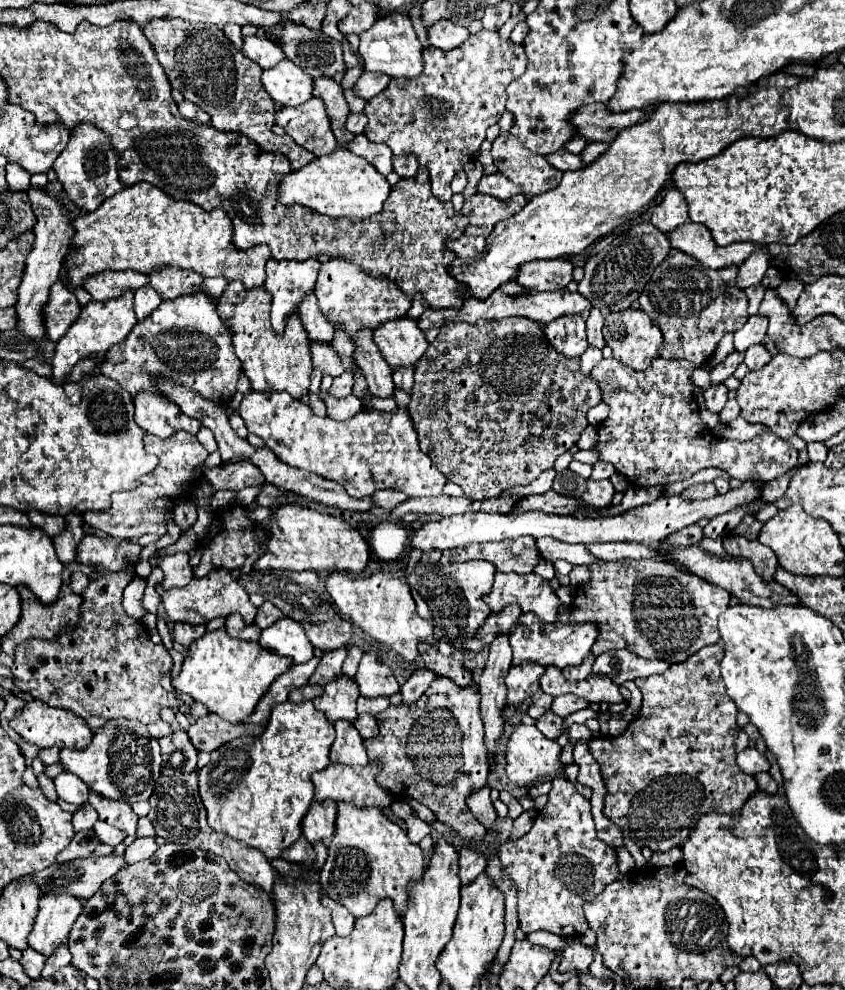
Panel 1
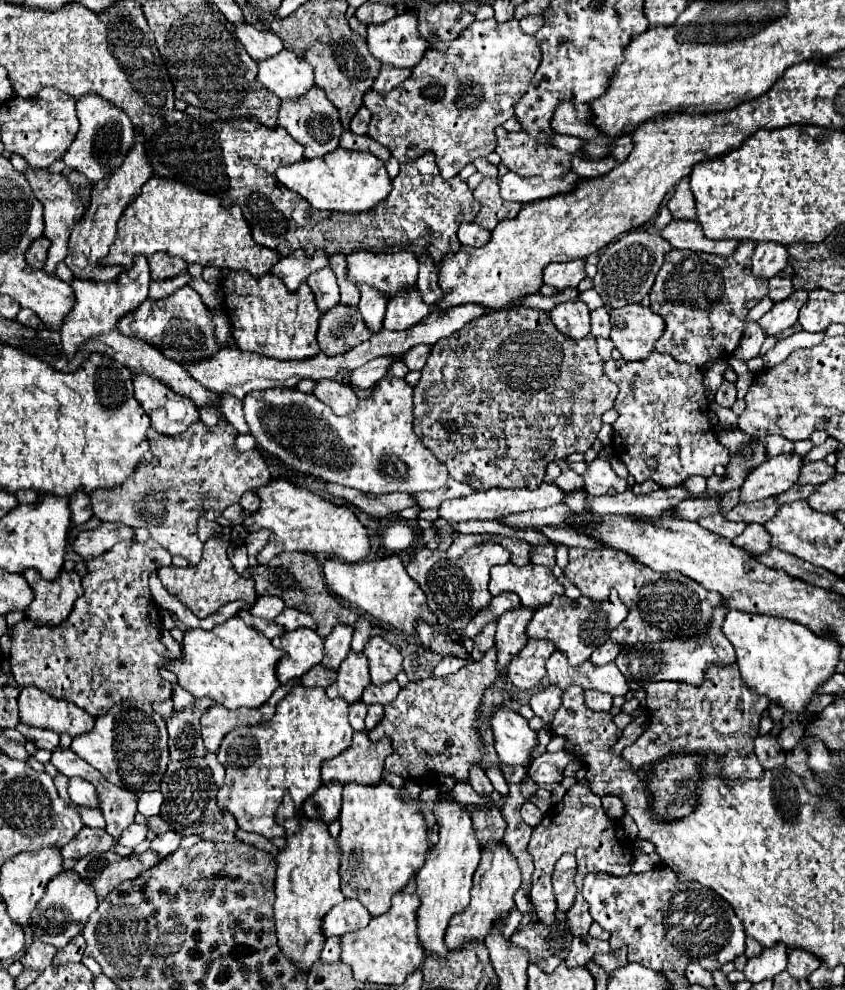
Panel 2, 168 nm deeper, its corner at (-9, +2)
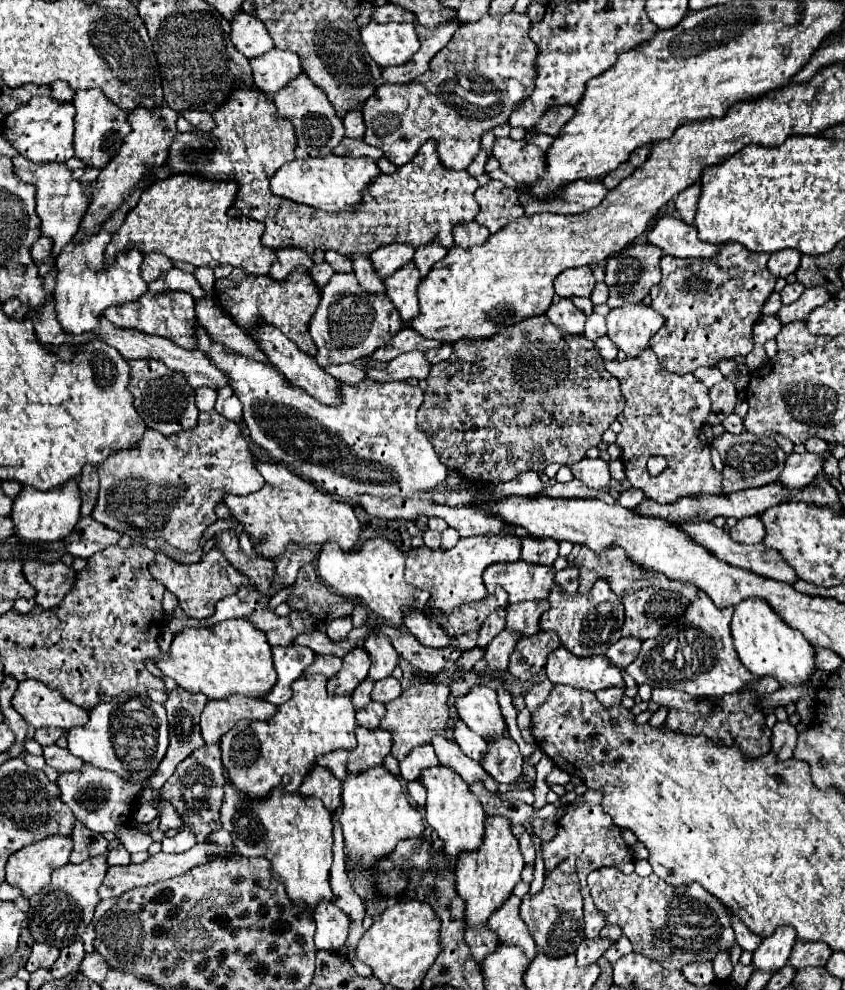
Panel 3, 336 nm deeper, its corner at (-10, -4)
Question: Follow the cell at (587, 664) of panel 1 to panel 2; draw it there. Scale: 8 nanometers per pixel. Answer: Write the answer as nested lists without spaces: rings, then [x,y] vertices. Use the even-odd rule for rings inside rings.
[[[607,640],[603,646],[599,646],[593,654],[591,654],[591,662],[593,664],[607,664],[607,662],[611,662],[611,660],[615,660],[619,654],[621,654],[621,650],[623,650],[623,646],[621,644],[617,644],[617,642],[613,642],[613,640]]]

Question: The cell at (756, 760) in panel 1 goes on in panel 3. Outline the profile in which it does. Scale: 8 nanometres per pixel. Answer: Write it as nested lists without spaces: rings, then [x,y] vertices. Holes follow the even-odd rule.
[[[776,722],[776,726],[772,728],[772,752],[778,756],[778,760],[788,760],[794,752],[796,746],[796,728],[790,726],[788,722]]]

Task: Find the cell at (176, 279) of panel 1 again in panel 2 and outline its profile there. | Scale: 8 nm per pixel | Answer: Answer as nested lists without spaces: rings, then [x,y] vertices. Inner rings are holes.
[[[157,252],[149,258],[149,266],[151,266],[151,280],[167,280],[173,278],[181,272],[187,270],[187,262],[181,258],[173,258],[169,254]]]

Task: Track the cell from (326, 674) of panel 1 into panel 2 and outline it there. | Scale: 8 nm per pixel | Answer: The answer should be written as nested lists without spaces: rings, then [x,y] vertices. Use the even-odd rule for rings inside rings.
[[[337,624],[331,634],[325,638],[325,656],[323,656],[323,666],[329,670],[337,670],[339,664],[345,660],[347,652],[351,650],[351,632],[353,628],[347,624]]]

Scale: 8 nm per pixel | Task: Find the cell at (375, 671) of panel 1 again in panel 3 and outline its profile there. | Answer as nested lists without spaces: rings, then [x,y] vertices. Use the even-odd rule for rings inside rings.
[[[376,630],[366,638],[364,648],[368,650],[370,658],[372,658],[372,666],[368,672],[368,680],[378,682],[382,678],[388,678],[392,674],[392,670],[398,664],[398,654],[392,648],[390,640],[384,634],[378,634]]]

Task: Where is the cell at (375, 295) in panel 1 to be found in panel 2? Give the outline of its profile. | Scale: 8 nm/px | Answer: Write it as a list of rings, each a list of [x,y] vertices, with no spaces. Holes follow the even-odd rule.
[[[409,250],[395,254],[353,252],[347,256],[347,274],[353,282],[367,282],[391,298],[417,282],[417,258]]]

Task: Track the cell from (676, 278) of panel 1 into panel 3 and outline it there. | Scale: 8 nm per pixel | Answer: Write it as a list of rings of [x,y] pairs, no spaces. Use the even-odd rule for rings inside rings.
[[[738,242],[724,244],[716,258],[674,258],[662,256],[662,280],[650,290],[652,308],[664,316],[664,326],[650,340],[650,348],[656,352],[660,364],[674,374],[688,374],[700,366],[716,366],[720,360],[738,358],[752,352],[750,342],[752,324],[760,318],[762,306],[774,292],[776,278],[766,268],[768,254],[746,250]]]

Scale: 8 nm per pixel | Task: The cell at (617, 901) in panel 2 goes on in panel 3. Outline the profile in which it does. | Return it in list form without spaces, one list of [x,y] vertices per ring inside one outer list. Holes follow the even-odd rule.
[[[602,868],[588,876],[588,888],[596,908],[606,918],[606,924],[618,924],[622,928],[622,934],[632,942],[636,954],[656,960],[668,970],[682,970],[690,962],[708,962],[718,952],[728,952],[736,944],[734,928],[732,928],[734,914],[716,896],[708,894],[696,882],[688,886],[670,886],[662,882],[656,874],[642,878],[638,874],[626,876],[620,870]]]

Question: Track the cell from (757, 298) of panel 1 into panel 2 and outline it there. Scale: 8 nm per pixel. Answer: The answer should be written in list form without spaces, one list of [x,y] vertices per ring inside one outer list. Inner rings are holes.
[[[771,278],[769,280],[769,298],[773,302],[779,302],[779,300],[785,300],[787,296],[791,296],[793,292],[793,280],[791,278]]]

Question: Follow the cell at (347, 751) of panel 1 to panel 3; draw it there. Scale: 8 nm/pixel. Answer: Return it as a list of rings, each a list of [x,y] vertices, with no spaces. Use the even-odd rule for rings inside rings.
[[[364,680],[364,682],[354,690],[354,694],[352,694],[352,704],[354,704],[354,710],[356,710],[356,712],[358,712],[358,710],[362,710],[362,708],[370,702],[372,686],[374,686],[374,682]]]

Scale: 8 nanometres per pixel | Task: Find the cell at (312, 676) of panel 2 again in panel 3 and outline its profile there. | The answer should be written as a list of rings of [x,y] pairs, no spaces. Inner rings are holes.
[[[316,656],[314,664],[308,666],[306,674],[324,674],[326,678],[332,678],[338,674],[342,666],[342,660],[338,656]]]

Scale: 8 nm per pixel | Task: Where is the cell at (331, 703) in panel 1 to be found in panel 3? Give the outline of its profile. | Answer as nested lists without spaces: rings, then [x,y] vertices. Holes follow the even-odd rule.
[[[360,646],[360,648],[352,648],[346,656],[344,656],[344,664],[342,664],[342,668],[340,668],[340,672],[328,679],[329,681],[334,681],[336,683],[336,693],[335,694],[352,694],[354,690],[356,690],[356,686],[366,678],[366,674],[368,674],[368,668],[370,668],[370,656],[366,654],[366,650]]]

